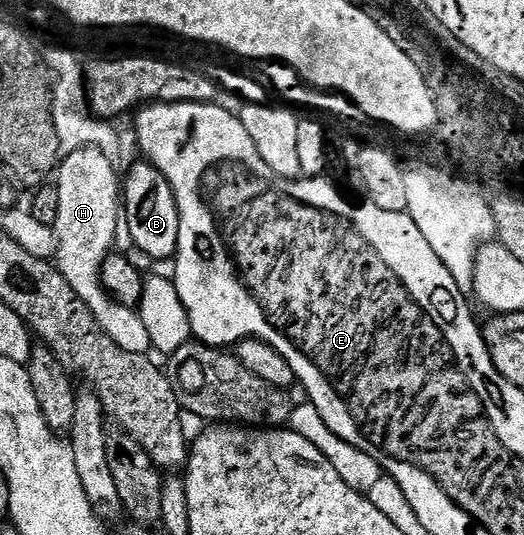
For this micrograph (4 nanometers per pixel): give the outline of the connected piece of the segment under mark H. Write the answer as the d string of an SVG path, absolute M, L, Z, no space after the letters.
M94 146L76 150L62 157L55 171L55 185L59 192L59 216L55 227L57 231L55 265L58 272L67 280L67 284L75 288L79 300L83 300L87 308L91 308L99 328L103 328L103 332L107 332L107 336L111 336L111 340L115 340L115 344L123 348L123 352L148 355L153 341L151 336L147 336L147 328L143 324L140 313L131 308L123 308L123 304L110 298L101 283L101 265L105 257L114 249L115 224L123 214L123 186L119 181L119 174L117 178L116 172L113 171L113 165L115 165L114 161Z

